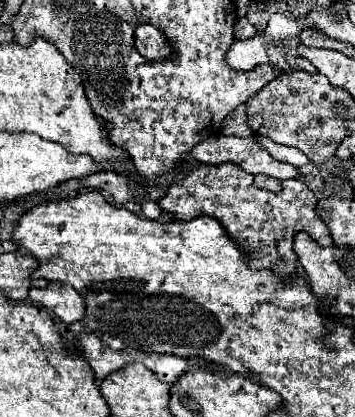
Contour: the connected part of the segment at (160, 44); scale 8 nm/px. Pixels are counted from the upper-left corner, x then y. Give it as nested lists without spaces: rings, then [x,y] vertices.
[[[139,25],[135,31],[135,49],[153,61],[167,57],[167,41],[159,29],[153,25]]]

